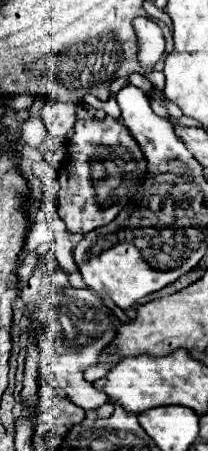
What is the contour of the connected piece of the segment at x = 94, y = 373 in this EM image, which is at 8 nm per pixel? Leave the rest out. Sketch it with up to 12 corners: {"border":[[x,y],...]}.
{"border":[[96,364],[86,369],[84,377],[90,383],[105,376],[111,367]]}

